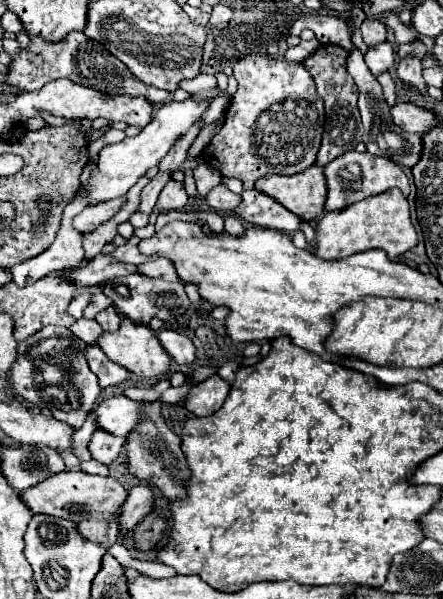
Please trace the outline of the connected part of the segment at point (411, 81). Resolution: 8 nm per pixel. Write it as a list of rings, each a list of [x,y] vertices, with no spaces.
[[[415,57],[401,59],[397,65],[397,77],[401,79],[403,85],[415,87],[423,95],[427,93],[427,83],[421,77],[421,59],[415,59]]]

